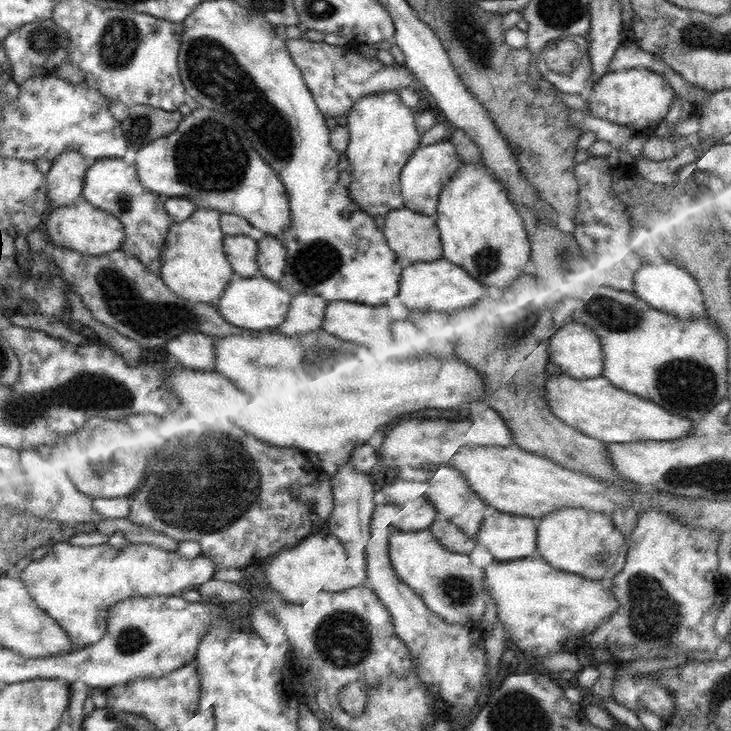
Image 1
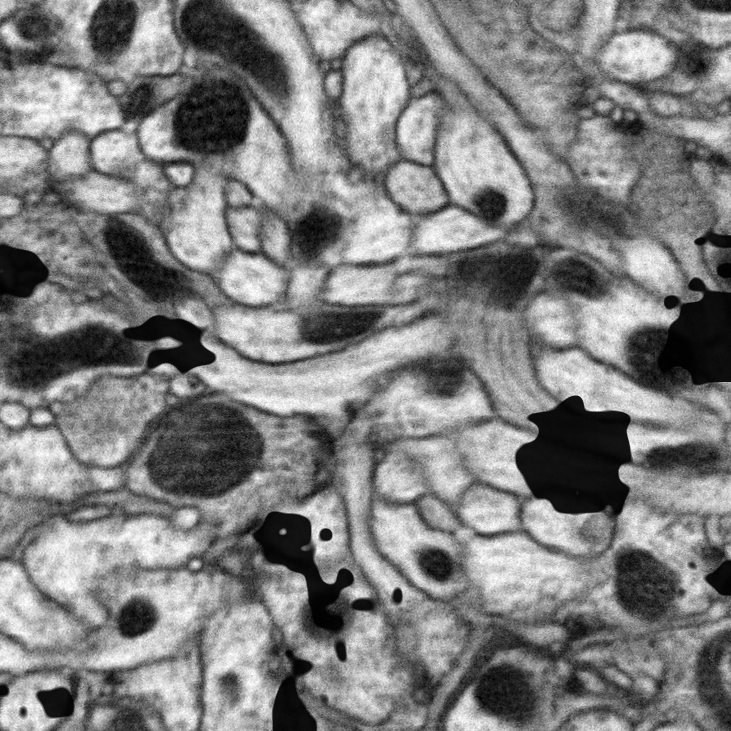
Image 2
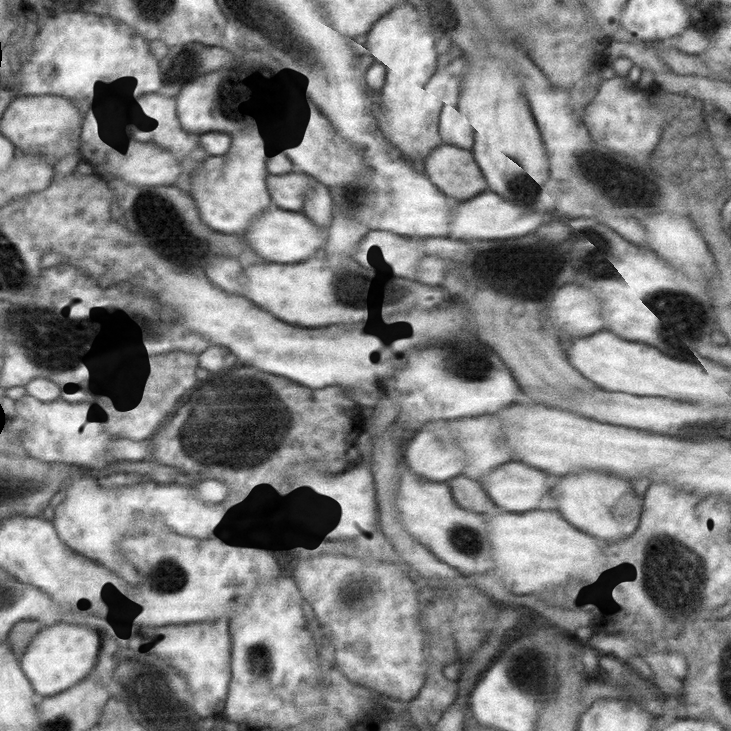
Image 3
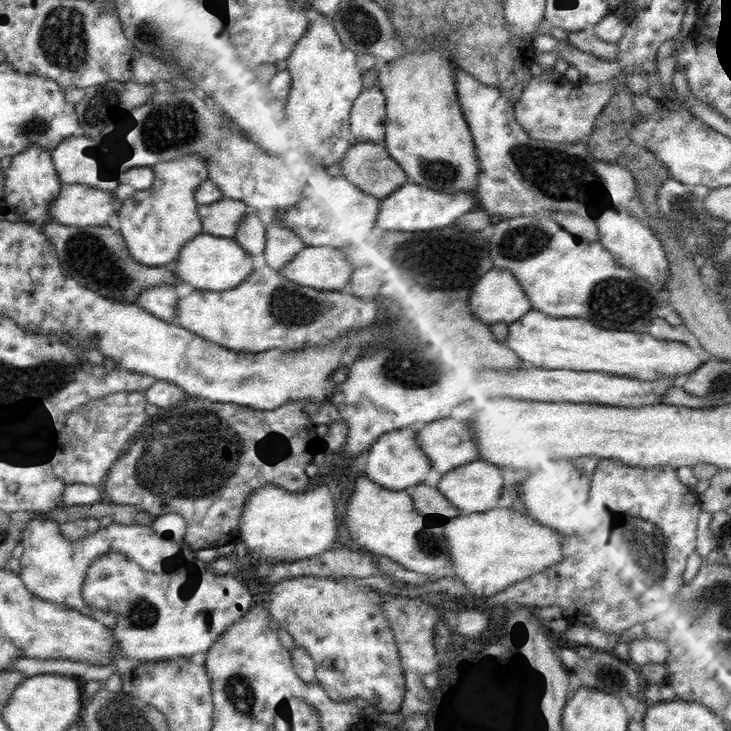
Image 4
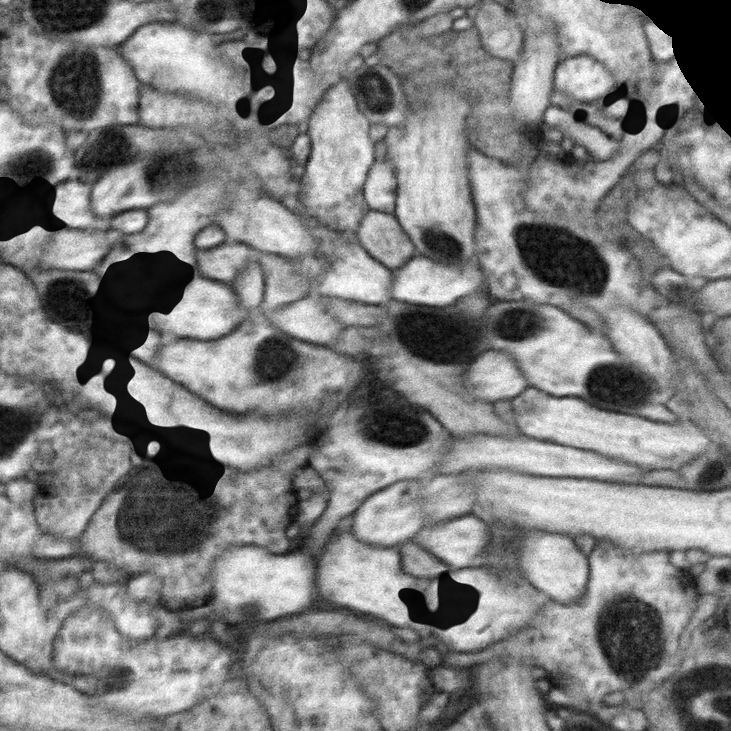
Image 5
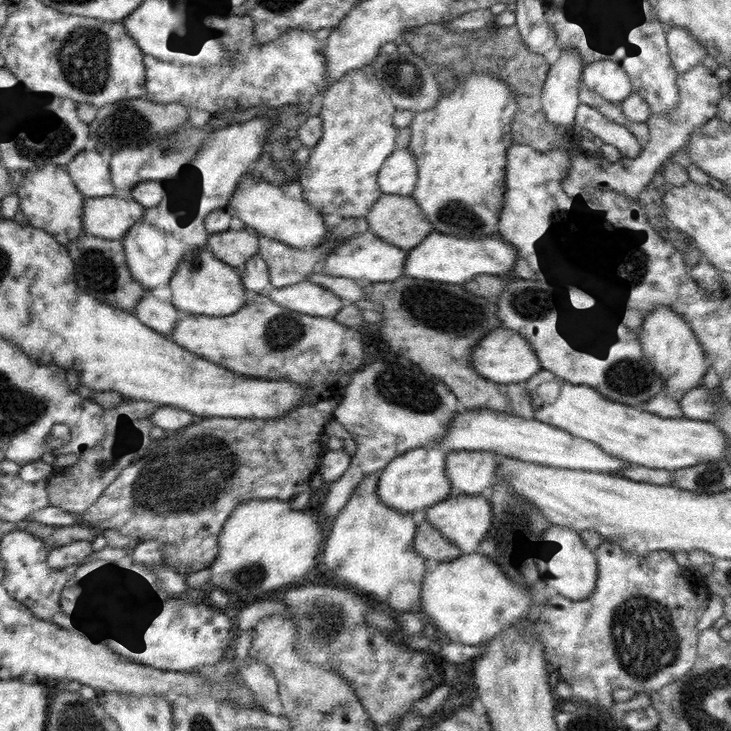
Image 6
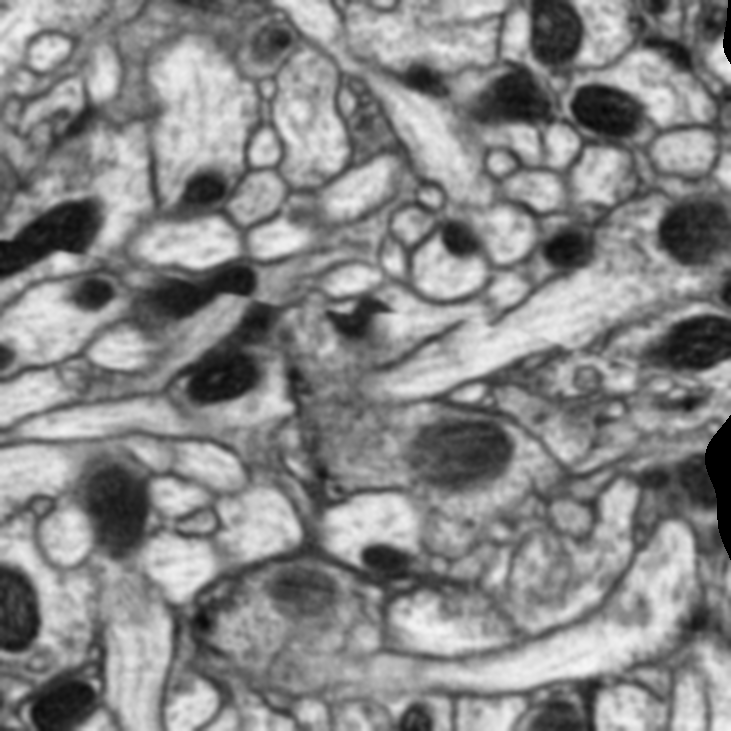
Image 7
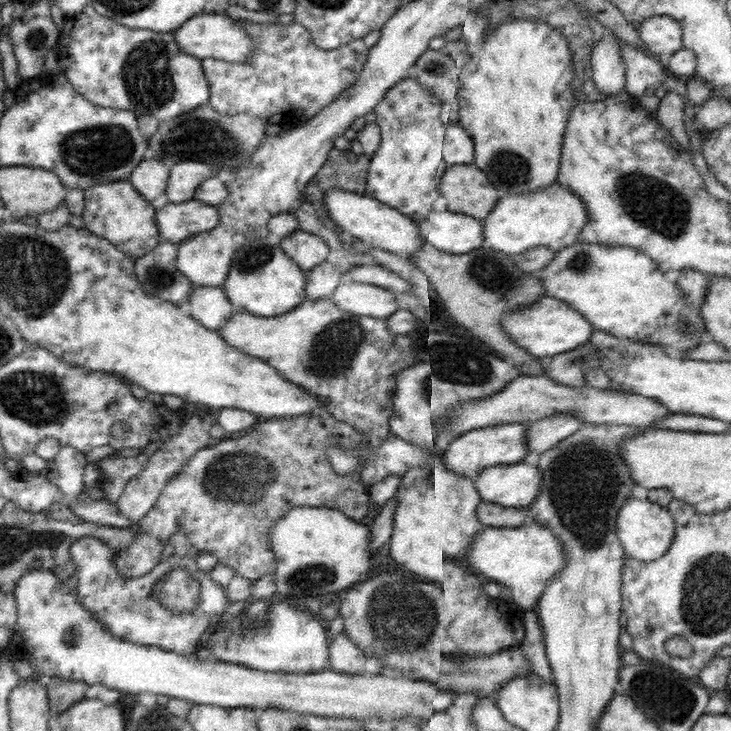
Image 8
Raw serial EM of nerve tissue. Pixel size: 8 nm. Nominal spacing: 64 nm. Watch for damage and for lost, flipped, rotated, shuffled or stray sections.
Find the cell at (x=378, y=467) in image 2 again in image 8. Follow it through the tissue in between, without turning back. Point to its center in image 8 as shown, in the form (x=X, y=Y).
(x=483, y=448)

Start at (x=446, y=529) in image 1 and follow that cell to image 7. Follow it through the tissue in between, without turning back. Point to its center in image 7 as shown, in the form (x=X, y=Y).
(x=201, y=524)

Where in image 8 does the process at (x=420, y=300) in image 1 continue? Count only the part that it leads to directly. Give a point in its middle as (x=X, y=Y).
(x=553, y=218)

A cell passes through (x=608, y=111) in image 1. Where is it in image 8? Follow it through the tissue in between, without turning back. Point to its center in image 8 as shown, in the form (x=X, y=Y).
(x=661, y=36)

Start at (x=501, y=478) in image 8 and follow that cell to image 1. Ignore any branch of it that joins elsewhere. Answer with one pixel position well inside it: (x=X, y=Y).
(x=508, y=538)

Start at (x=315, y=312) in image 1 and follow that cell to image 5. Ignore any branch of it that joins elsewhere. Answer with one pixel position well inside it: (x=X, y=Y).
(x=283, y=284)

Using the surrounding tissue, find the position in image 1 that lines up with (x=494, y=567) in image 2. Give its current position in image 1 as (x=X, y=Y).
(x=509, y=591)

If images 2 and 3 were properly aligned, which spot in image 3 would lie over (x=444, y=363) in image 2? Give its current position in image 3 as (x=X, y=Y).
(x=471, y=349)

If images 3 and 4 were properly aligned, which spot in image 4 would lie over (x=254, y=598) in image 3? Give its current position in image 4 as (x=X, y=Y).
(x=227, y=626)

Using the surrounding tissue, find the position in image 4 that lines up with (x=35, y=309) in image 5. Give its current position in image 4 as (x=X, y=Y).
(x=55, y=265)

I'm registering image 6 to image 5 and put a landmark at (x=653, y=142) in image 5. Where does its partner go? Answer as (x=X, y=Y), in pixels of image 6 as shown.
(x=680, y=145)

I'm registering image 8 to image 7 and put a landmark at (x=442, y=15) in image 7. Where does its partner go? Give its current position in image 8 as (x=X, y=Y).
(x=265, y=59)

